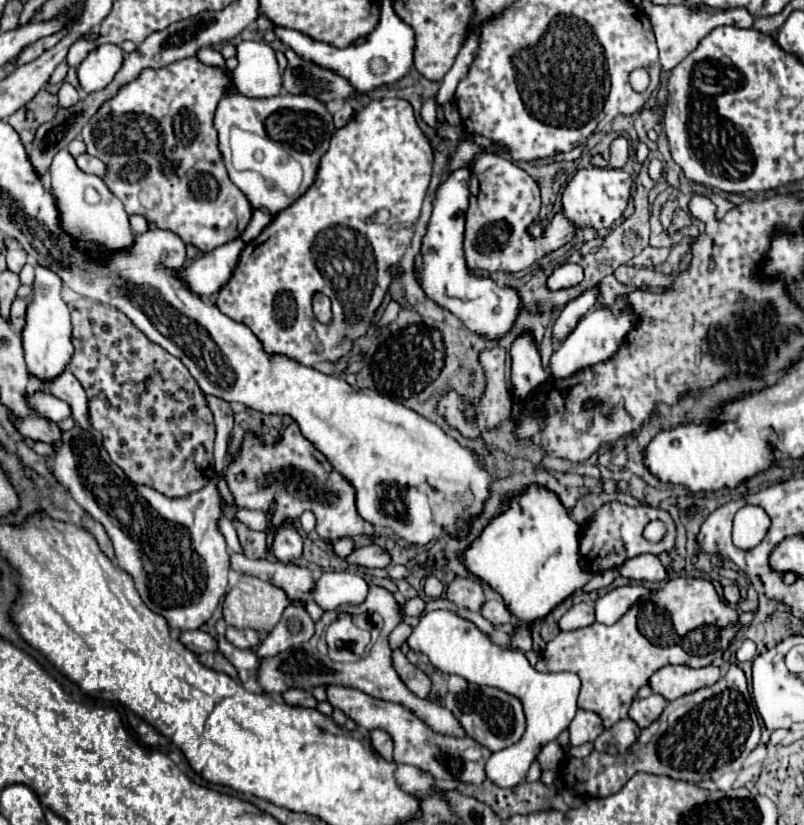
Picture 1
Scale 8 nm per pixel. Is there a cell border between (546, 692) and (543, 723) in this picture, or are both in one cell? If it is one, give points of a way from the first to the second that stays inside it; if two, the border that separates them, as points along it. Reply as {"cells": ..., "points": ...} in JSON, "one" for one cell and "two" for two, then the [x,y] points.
{"cells":"one","points":[[542,708]]}

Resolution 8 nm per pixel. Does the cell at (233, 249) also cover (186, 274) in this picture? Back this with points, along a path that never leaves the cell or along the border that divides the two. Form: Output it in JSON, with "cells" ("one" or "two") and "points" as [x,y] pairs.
{"cells":"one","points":[[211,272]]}

